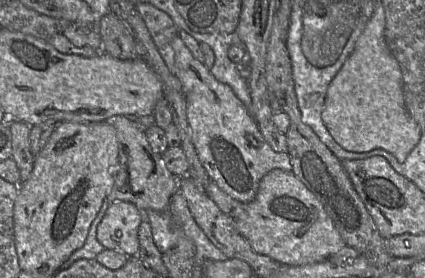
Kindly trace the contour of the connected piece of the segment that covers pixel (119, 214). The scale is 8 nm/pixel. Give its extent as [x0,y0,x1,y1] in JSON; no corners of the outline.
[97,201,141,256]

